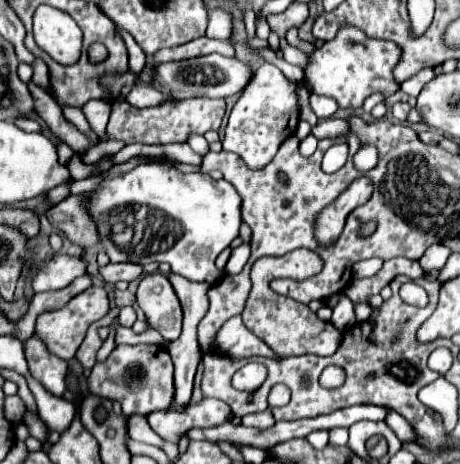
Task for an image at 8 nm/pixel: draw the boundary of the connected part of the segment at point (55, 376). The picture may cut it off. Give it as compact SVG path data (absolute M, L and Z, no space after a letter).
M31 336L25 346L25 358L29 364L31 376L45 386L47 392L53 396L63 396L67 386L65 386L65 376L67 376L67 362L61 360L59 356L47 352L45 344Z

